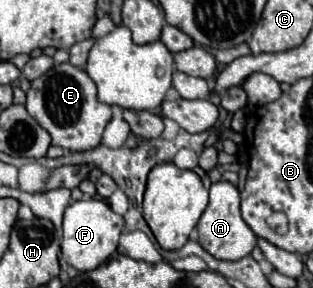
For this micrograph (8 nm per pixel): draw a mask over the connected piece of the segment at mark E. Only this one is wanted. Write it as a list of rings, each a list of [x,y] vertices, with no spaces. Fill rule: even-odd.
[[[70,63],[54,65],[48,73],[34,79],[26,97],[28,113],[40,123],[40,127],[44,127],[50,133],[52,145],[62,149],[88,151],[98,147],[102,131],[112,119],[112,107],[96,99],[94,81],[86,75],[86,71]]]

